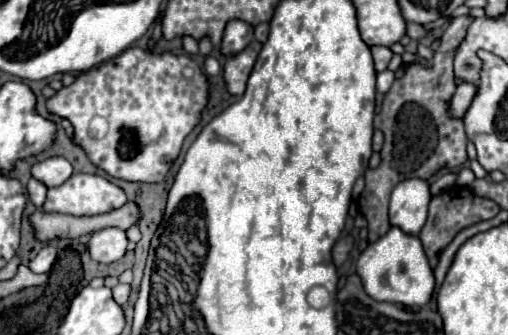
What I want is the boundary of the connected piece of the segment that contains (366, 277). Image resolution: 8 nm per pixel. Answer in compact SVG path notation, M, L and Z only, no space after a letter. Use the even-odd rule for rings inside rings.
M391 228L377 242L369 244L357 260L357 274L363 280L365 292L379 302L391 302L405 308L429 304L435 290L435 276L417 236Z

